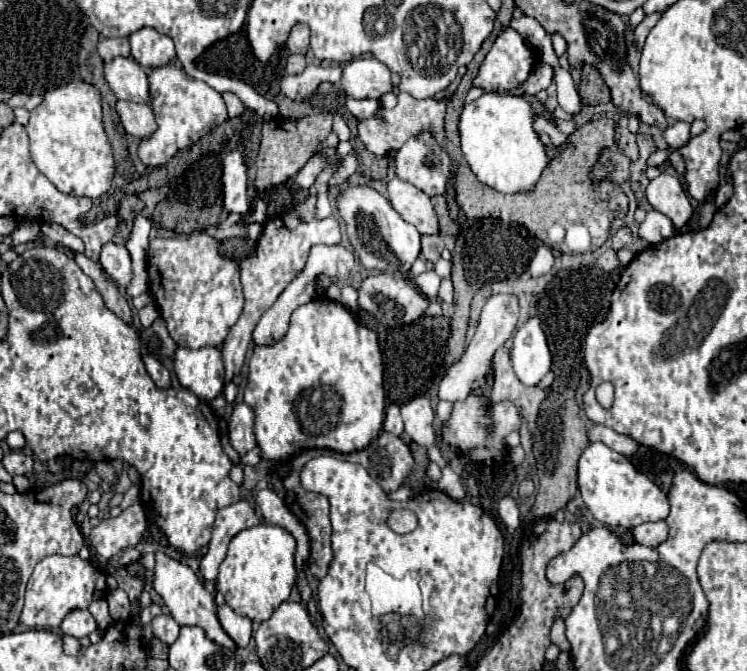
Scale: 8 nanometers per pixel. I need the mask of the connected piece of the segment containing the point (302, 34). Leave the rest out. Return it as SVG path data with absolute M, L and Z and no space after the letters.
M296 24L288 36L288 50L290 54L306 54L308 52L308 40L310 40L310 30L304 24Z

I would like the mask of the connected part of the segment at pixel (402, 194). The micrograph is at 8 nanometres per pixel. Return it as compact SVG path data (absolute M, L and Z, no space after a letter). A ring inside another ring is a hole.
M400 178L388 180L386 188L388 188L388 200L402 214L406 222L414 224L420 234L438 234L434 208L430 204L430 198L422 190L416 190L412 184Z

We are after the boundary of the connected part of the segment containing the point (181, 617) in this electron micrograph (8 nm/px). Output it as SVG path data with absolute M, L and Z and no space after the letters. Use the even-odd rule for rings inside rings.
M156 552L156 568L154 568L154 590L162 596L164 604L168 606L172 618L180 624L180 626L202 626L208 634L208 638L212 638L214 642L220 642L220 646L228 646L228 648L236 648L236 644L232 642L232 638L222 630L218 618L216 618L216 602L212 598L212 594L202 586L200 578L192 572L190 566L180 564L178 560L166 556L164 552Z

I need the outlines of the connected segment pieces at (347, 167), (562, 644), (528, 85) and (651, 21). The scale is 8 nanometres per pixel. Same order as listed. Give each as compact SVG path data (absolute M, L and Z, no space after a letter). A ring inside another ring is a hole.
M352 150L344 158L344 166L338 170L338 174L334 178L330 178L330 188L336 188L336 182L344 182L344 178L350 178L350 174L354 174L356 168L358 168L358 158L356 158L356 152Z
M558 618L558 620L554 622L552 632L550 632L550 638L552 638L552 642L554 642L562 652L568 652L568 650L570 650L568 640L566 640L566 636L564 636L564 620L562 620L562 618Z
M540 64L520 88L511 90L510 93L524 94L524 92L526 92L526 94L536 94L538 90L548 88L552 80L554 80L554 70L552 70L552 66L550 66L550 64Z
M660 12L650 14L650 16L646 16L646 18L636 26L636 30L634 30L634 44L636 44L636 48L638 48L638 50L642 48L642 44L644 44L644 40L646 40L648 32L652 30L652 26L658 22L658 18L660 18L660 16L662 16Z

